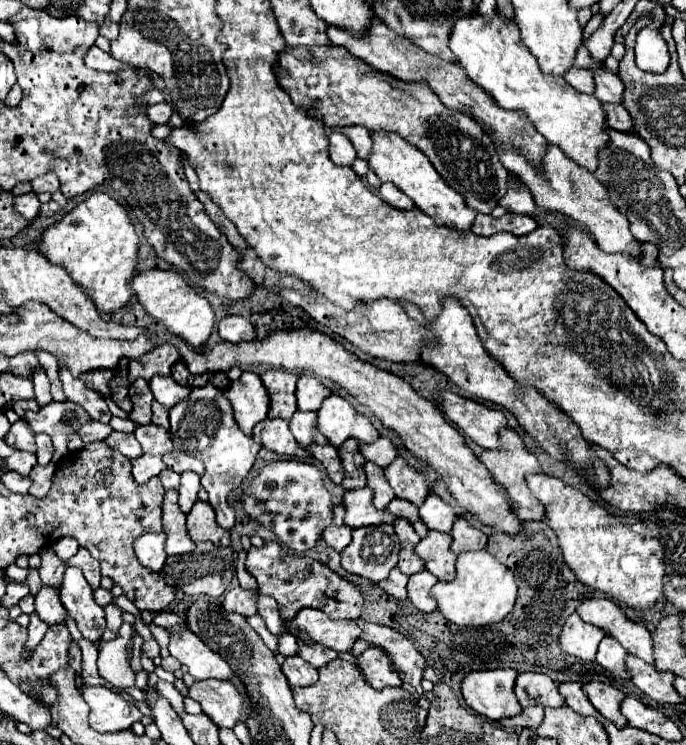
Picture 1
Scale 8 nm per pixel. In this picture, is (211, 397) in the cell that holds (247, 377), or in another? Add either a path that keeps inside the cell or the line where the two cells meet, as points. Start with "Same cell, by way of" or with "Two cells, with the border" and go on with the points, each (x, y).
Two cells, with the border (223, 389), (224, 396), (231, 402), (233, 413), (235, 413), (234, 418), (240, 425), (240, 430), (246, 436), (251, 436)

